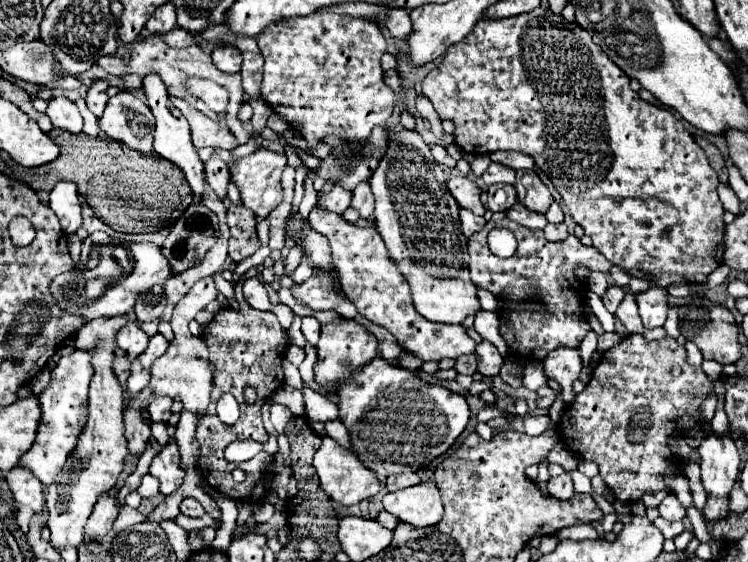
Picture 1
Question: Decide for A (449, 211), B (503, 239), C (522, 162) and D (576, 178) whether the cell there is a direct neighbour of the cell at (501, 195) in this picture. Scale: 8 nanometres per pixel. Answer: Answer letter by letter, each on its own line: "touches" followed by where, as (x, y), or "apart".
A: apart
B: apart
C: apart
D: apart

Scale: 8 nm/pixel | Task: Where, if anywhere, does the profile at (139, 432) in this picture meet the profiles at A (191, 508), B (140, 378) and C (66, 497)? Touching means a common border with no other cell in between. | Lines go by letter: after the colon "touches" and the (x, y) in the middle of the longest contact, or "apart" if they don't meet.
A: apart
B: touches (141, 390)
C: touches (124, 431)

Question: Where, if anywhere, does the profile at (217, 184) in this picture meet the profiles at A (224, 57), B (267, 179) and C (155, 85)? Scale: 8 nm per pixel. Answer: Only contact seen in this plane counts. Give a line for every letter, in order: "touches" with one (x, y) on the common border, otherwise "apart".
A: apart
B: touches (229, 172)
C: touches (203, 175)

